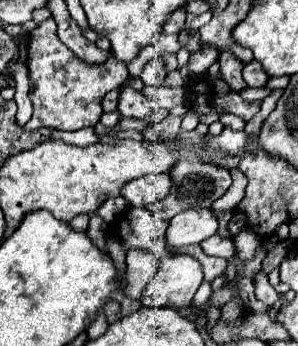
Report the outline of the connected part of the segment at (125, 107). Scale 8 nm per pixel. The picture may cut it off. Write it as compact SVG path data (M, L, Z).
M125 85L125 89L121 91L121 97L119 97L119 113L121 113L121 117L143 119L155 107L157 107L157 103L153 99L147 99L143 93L131 89L129 85Z

